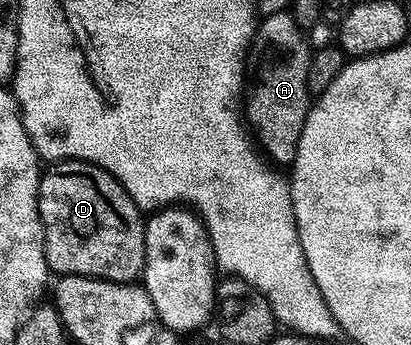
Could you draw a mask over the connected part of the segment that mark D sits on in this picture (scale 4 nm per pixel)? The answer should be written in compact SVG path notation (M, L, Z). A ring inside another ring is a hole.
M72 159L50 164L41 174L37 206L45 224L45 258L54 274L130 283L144 274L146 218L103 167Z

